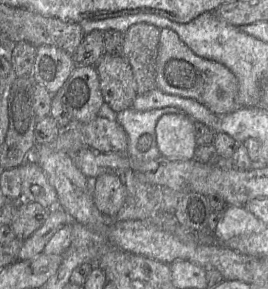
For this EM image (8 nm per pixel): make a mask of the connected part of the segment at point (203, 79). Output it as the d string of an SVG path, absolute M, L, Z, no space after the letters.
M168 28L160 29L155 87L168 94L195 99L218 116L238 108L235 75L224 64L196 54L175 31Z

